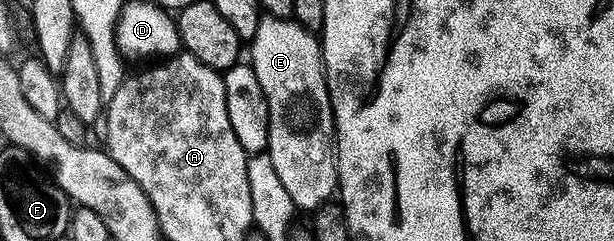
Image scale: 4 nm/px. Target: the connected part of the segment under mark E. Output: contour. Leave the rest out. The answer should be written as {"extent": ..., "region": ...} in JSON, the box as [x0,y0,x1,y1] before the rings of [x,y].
{"extent":[248,16,338,211],"region":[[[263,16],[256,27],[256,35],[248,43],[249,64],[253,66],[267,99],[270,130],[267,150],[276,167],[277,177],[284,183],[289,198],[298,211],[315,211],[335,196],[338,187],[338,154],[334,109],[326,86],[326,68],[322,65],[322,46],[311,30],[288,17]]]}

